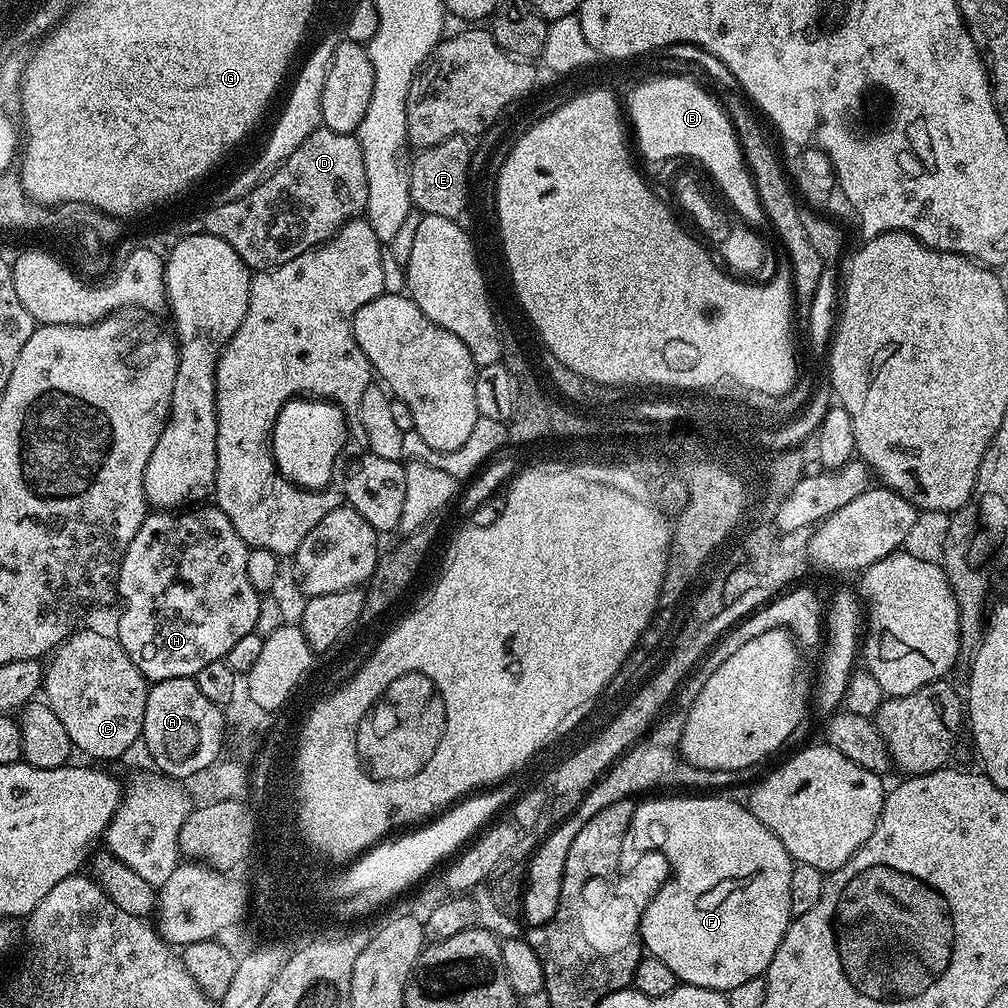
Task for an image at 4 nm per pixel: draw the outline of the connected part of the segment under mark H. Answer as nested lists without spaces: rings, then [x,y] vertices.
[[[192,506],[187,510],[152,510],[144,517],[138,534],[126,546],[126,554],[120,560],[120,575],[116,578],[116,590],[118,593],[118,605],[120,604],[120,617],[116,620],[114,635],[125,648],[126,654],[134,662],[134,666],[144,675],[148,682],[157,680],[169,680],[170,678],[182,678],[183,676],[196,677],[202,666],[210,666],[210,662],[224,660],[228,651],[234,647],[234,642],[246,638],[246,634],[256,631],[256,622],[260,605],[262,603],[261,593],[250,586],[250,578],[246,575],[246,558],[248,557],[248,545],[230,526],[230,518],[221,508],[215,506]]]

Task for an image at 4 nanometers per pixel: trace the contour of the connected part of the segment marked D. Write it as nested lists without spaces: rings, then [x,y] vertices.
[[[319,127],[310,134],[294,154],[267,173],[260,184],[254,186],[244,197],[225,204],[217,203],[202,216],[204,231],[214,238],[222,238],[249,270],[277,268],[298,254],[309,252],[325,244],[348,220],[357,219],[368,201],[366,190],[366,162],[362,158],[360,141],[352,134],[338,134],[334,130]]]

